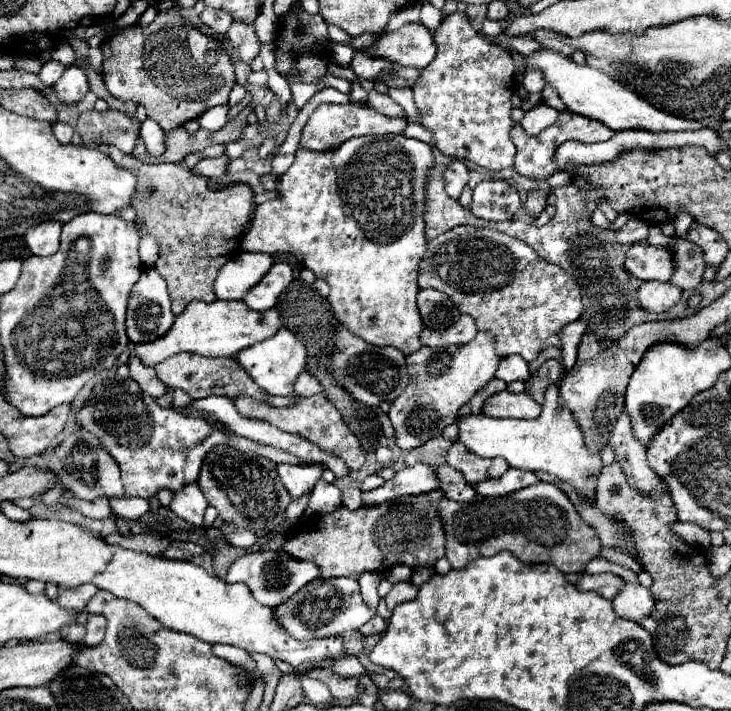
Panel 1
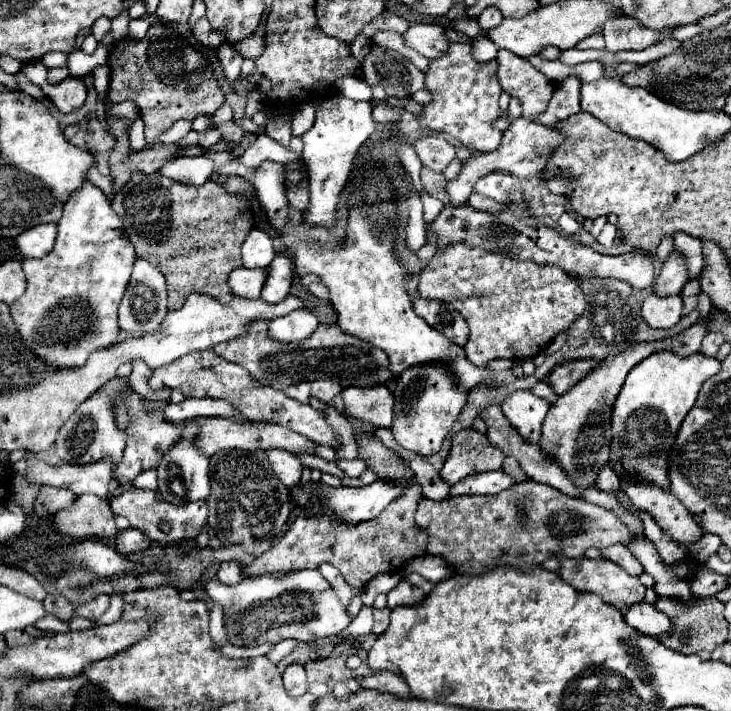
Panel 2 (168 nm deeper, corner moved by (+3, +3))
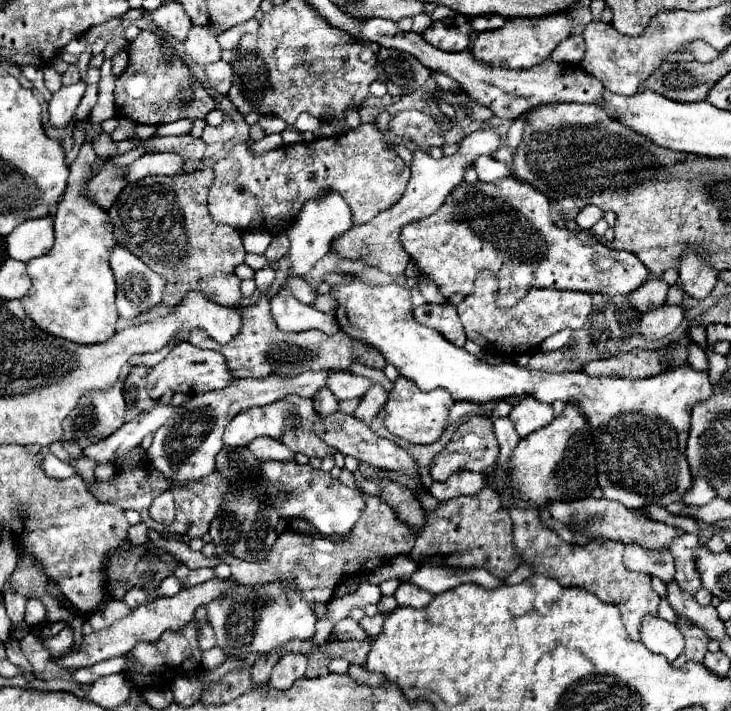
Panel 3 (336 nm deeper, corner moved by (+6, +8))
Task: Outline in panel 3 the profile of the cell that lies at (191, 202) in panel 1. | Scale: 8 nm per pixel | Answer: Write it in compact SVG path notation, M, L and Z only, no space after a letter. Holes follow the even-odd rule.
M197 169L189 175L171 175L171 177L147 177L135 183L129 183L113 207L107 211L113 235L119 245L129 249L133 255L137 255L143 263L147 263L157 275L165 279L165 293L163 303L165 305L177 305L183 301L183 297L191 291L201 291L207 299L225 305L235 307L241 301L239 291L239 277L233 273L237 265L245 259L245 249L241 241L241 233L229 225L217 225L213 217L207 211L207 191L213 181L213 169Z

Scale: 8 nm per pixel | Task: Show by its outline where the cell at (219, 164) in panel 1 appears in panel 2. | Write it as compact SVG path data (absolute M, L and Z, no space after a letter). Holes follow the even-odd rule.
M180 156L160 168L162 176L168 176L182 184L194 184L194 186L208 182L212 172L214 172L214 162L208 156L198 156L198 158Z

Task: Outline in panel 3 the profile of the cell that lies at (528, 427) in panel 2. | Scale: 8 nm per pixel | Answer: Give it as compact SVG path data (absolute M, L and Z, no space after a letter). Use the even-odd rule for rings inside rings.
M525 397L521 399L513 411L511 411L511 421L515 423L517 435L523 439L529 433L547 427L547 423L551 423L555 419L553 415L553 407L547 403L539 403L533 397Z

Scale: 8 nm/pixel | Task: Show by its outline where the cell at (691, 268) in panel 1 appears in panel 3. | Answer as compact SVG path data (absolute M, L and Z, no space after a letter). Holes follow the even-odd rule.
M663 279L647 281L637 291L627 295L627 305L631 309L635 309L639 315L643 315L643 313L647 313L647 309L661 307L665 303L667 291L669 291L669 285Z

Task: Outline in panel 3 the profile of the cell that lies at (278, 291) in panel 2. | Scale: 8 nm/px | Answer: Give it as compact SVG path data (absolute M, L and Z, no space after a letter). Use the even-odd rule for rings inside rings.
M291 279L291 281L287 283L287 287L289 287L289 291L291 291L301 303L305 303L305 305L313 305L315 299L317 299L317 289L311 287L311 285L309 285L307 281L303 281L303 279Z

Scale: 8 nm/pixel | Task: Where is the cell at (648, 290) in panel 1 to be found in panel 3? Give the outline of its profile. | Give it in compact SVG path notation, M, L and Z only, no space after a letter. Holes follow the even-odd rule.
M661 305L659 309L641 315L641 335L647 341L659 341L673 333L681 325L683 317L685 313L679 305Z

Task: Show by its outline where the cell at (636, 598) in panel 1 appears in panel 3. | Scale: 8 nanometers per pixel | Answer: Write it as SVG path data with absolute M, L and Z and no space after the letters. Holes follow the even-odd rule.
M647 615L643 619L641 641L643 645L649 647L649 651L665 655L669 663L673 663L683 653L683 647L685 647L685 639L681 631L675 625L667 623L665 619L659 619L653 615Z

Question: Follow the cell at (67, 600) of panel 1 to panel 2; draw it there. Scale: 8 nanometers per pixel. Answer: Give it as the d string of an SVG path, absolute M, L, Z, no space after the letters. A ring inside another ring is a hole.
M100 594L100 596L84 602L84 604L74 604L74 614L82 616L82 618L88 618L88 620L96 620L106 610L108 600L110 600L110 596Z

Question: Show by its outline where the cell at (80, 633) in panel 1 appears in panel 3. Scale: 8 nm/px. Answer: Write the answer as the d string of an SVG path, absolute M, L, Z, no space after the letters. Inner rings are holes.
M29 599L27 601L27 613L25 613L25 623L27 625L39 625L43 619L45 619L45 613L47 613L47 609L45 609L45 605L43 605L43 601L41 599Z

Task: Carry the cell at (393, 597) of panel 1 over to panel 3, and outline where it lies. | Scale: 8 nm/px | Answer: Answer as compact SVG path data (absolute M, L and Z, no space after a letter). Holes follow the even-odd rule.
M407 581L401 583L401 587L395 593L395 599L397 599L399 605L407 605L407 607L415 607L415 609L421 609L421 607L429 605L433 597L435 597L433 593L421 589L413 583L407 583Z

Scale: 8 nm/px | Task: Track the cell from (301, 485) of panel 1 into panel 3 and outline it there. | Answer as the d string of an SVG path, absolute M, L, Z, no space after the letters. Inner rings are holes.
M257 437L253 439L247 449L257 457L257 459L275 459L275 461L293 461L295 453L279 443L277 439L271 437Z

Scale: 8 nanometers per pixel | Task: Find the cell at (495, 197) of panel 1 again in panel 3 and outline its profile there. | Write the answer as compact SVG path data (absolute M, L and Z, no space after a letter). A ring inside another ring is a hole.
M479 157L479 159L475 159L475 171L477 171L479 179L487 181L487 183L493 183L493 181L497 181L501 177L511 175L509 167L505 163L501 163L501 161L497 161L495 157Z

